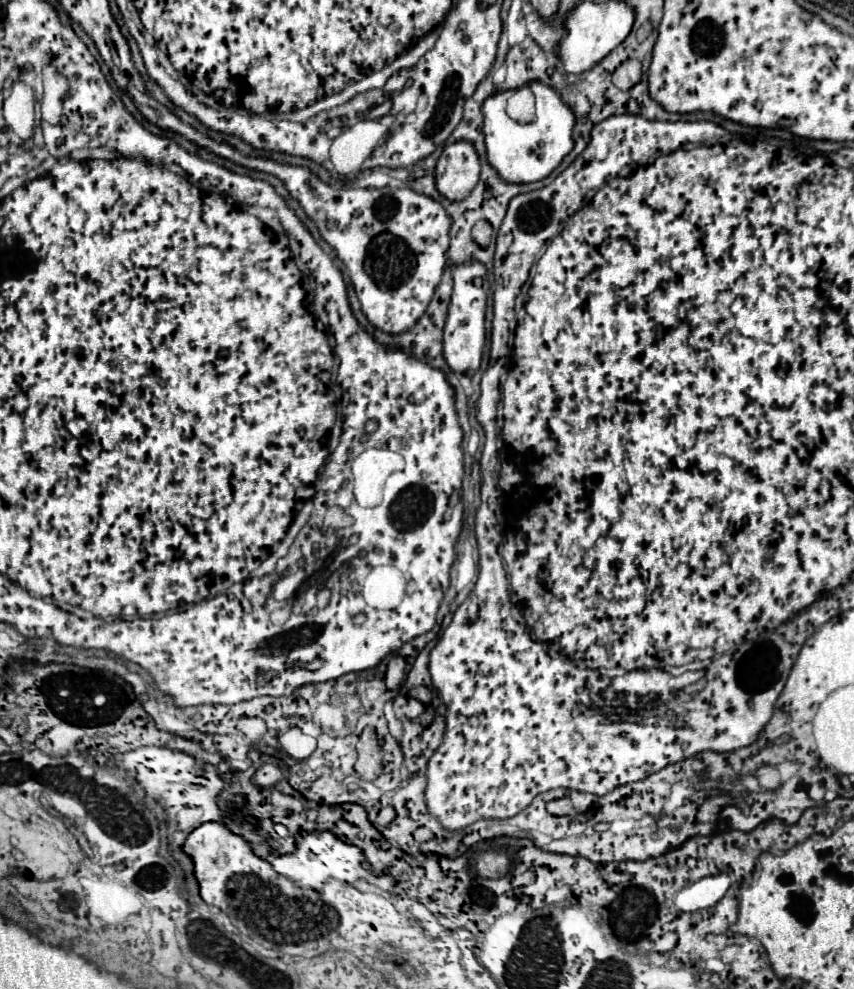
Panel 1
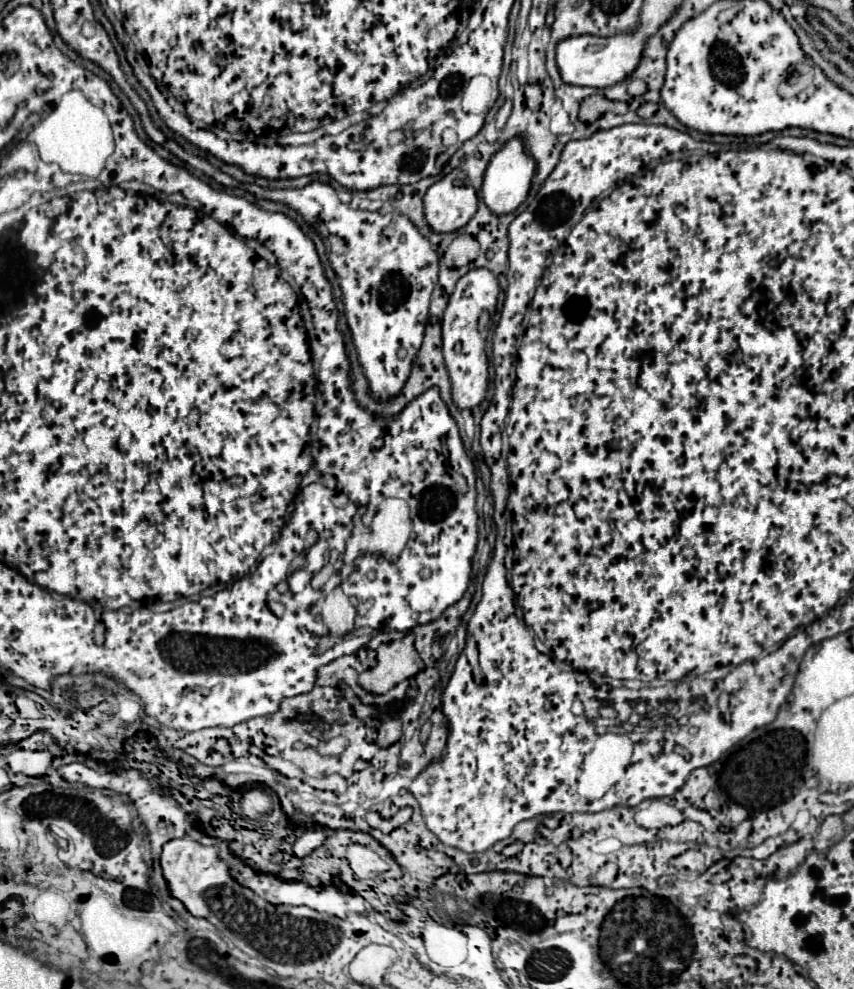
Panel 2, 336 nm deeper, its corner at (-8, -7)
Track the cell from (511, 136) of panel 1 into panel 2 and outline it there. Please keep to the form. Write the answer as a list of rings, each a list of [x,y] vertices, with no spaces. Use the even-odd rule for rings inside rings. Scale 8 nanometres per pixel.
[[[521,137],[509,139],[509,141],[503,143],[503,147],[491,157],[491,161],[489,161],[489,165],[487,165],[487,171],[485,171],[485,177],[483,177],[483,187],[481,187],[485,205],[487,205],[493,213],[497,213],[497,215],[515,211],[515,209],[527,199],[529,189],[531,189],[531,181],[533,181],[535,173],[537,173],[537,161],[527,153],[525,141],[523,141]]]

